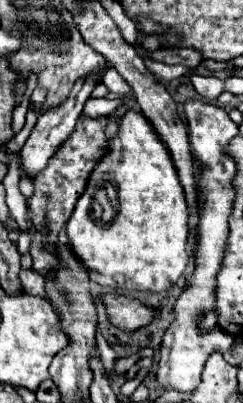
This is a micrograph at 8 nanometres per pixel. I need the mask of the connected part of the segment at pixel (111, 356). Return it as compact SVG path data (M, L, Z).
M97 330L97 346L99 346L99 352L101 352L100 360L103 362L103 366L105 366L105 374L107 376L111 376L111 372L113 372L113 362L115 362L115 352L107 346L107 342L105 342L105 338L101 336L101 332Z

